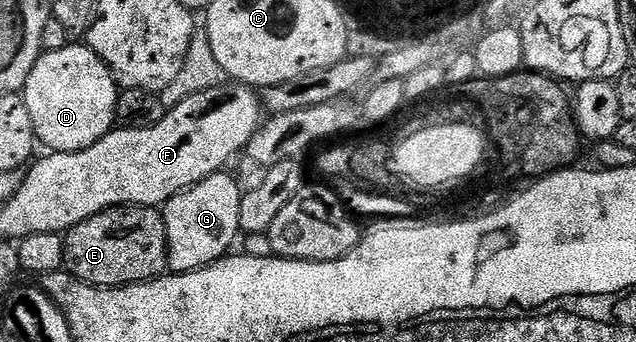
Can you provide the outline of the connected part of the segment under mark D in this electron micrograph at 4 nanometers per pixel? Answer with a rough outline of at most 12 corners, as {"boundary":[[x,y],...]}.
{"boundary":[[84,43],[41,54],[22,90],[37,142],[94,147],[118,82]]}

